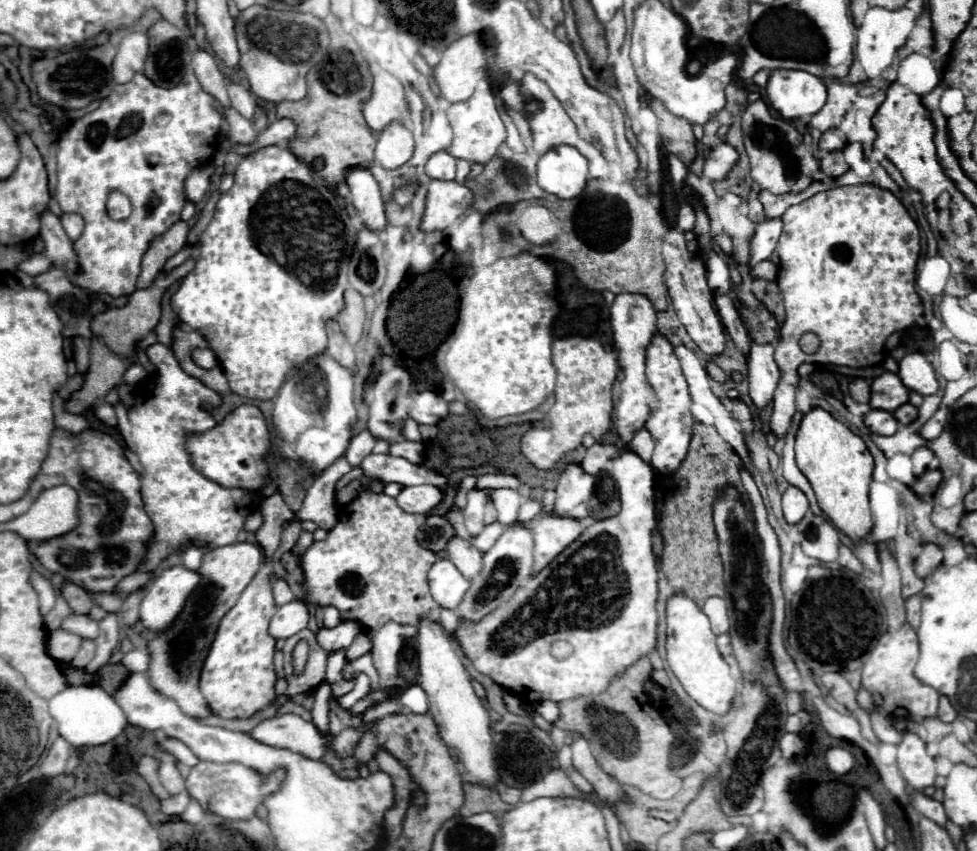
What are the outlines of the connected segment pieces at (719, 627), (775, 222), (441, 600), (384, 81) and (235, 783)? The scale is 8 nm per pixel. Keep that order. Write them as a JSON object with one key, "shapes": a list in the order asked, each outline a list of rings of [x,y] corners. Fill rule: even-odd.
{"shapes":[[[[710,597],[710,599],[704,603],[702,611],[708,615],[708,619],[710,619],[710,623],[712,623],[712,631],[714,631],[716,635],[728,631],[730,623],[728,623],[728,613],[726,613],[726,601],[724,601],[722,597]]],[[[766,219],[758,223],[756,235],[752,239],[752,259],[750,265],[756,265],[770,257],[770,253],[776,249],[778,239],[782,235],[782,221],[780,219]]],[[[438,559],[428,571],[430,593],[440,607],[456,609],[470,587],[464,575],[454,567],[450,559]]],[[[374,63],[370,69],[374,75],[374,95],[364,105],[364,117],[374,131],[382,131],[390,121],[404,121],[408,103],[404,99],[404,87],[396,77],[388,75]]],[[[200,761],[196,767],[192,767],[188,779],[186,779],[186,789],[190,797],[198,799],[200,805],[220,817],[226,819],[250,819],[256,815],[256,807],[264,801],[264,797],[272,791],[278,789],[282,781],[282,773],[278,771],[272,777],[262,777],[256,771],[240,765],[240,763],[208,763]]]]}

